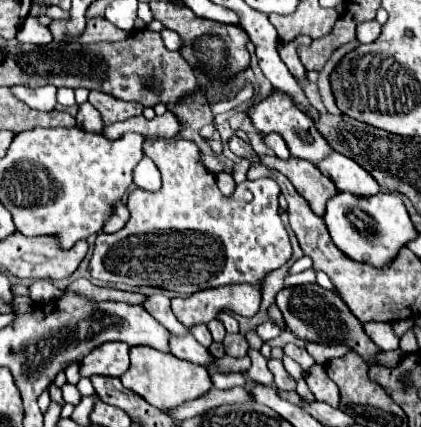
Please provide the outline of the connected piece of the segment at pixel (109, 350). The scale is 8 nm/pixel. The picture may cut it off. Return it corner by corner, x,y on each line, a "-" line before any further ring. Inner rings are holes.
106,342
90,352
80,364
80,376
122,376
130,366
130,346
124,342

